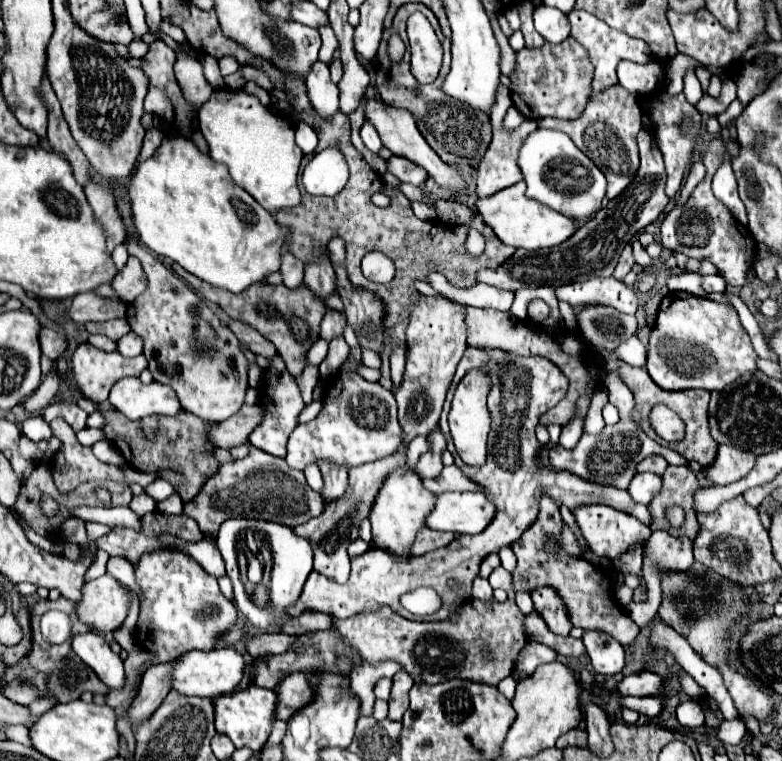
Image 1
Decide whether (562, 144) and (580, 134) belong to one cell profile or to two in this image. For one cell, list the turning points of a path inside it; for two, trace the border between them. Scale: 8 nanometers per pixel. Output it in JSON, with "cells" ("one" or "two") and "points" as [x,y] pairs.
{"cells":"two","points":[[537,128],[555,129],[568,135],[576,144],[576,147],[593,160],[596,167],[606,177],[607,182]]}

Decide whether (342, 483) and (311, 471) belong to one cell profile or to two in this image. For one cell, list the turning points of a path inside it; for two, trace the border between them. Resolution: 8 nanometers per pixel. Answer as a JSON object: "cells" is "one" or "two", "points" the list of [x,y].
{"cells":"two","points":[[315,464],[320,468],[322,477],[324,478],[324,488],[322,494]]}

